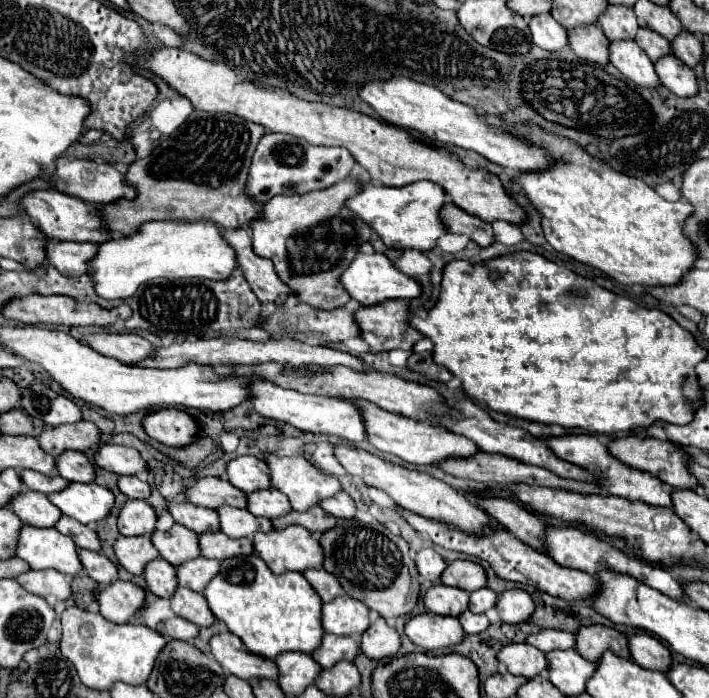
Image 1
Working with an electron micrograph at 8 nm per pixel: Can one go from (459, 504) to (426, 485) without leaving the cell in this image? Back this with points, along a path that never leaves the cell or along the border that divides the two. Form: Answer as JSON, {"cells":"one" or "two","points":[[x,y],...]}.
{"cells":"one","points":[[443,494]]}

